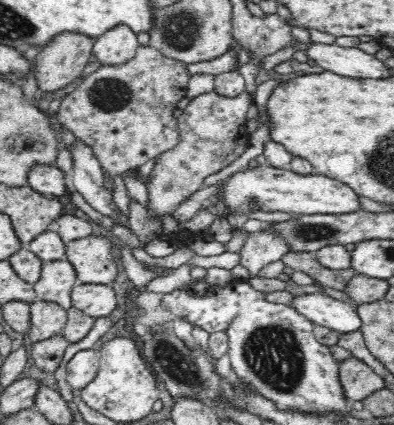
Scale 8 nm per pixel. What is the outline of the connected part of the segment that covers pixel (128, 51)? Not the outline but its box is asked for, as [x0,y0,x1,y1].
[94,24,139,65]

